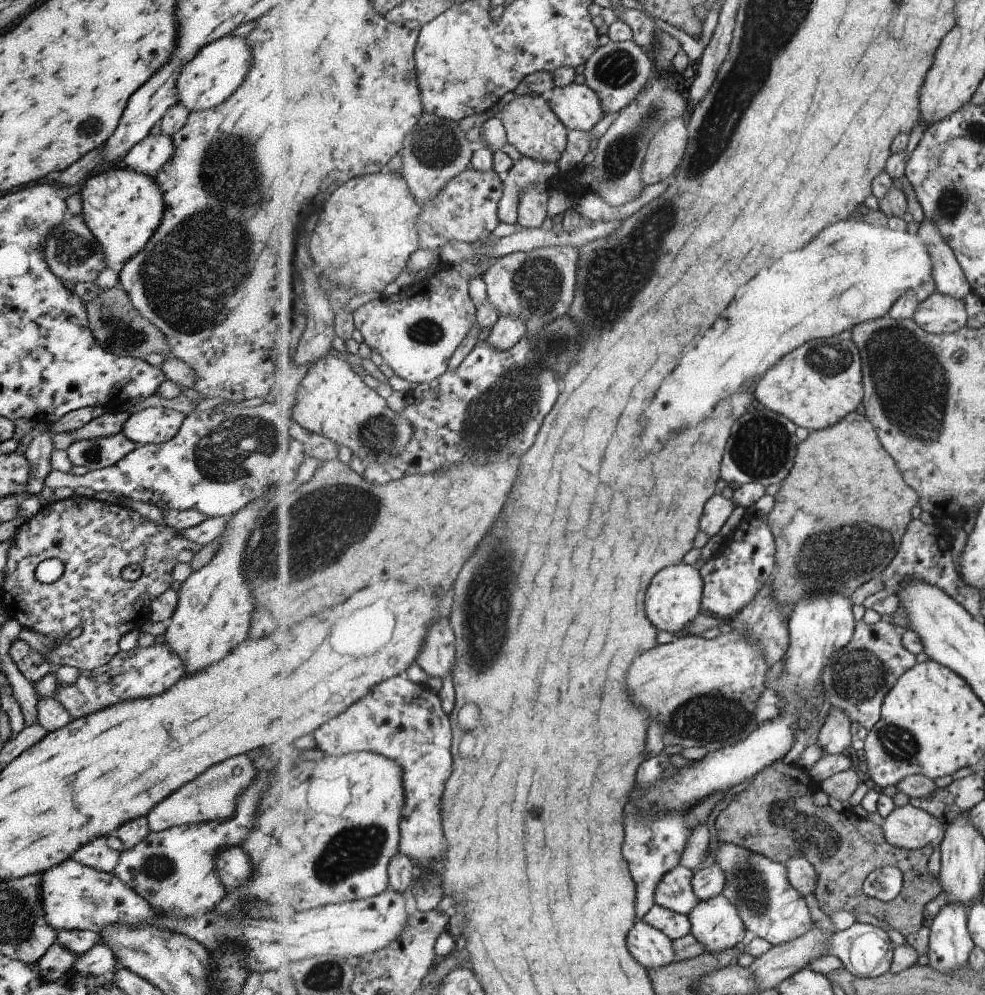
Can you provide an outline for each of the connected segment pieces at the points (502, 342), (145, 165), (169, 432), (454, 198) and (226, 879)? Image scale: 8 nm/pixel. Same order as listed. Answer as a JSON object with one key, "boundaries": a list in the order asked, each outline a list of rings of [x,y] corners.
{"boundaries":[[[[501,316],[491,328],[489,344],[498,351],[513,348],[523,337],[527,336],[528,328],[523,319],[512,316]]],[[[147,133],[124,154],[120,164],[154,177],[159,167],[167,162],[172,154],[172,137],[163,133]]],[[[148,407],[130,414],[120,432],[137,446],[161,444],[175,436],[184,418],[183,413],[171,408]]],[[[469,167],[465,172],[448,182],[448,185],[435,197],[427,208],[422,206],[422,214],[418,218],[420,232],[420,248],[433,249],[438,253],[445,240],[457,240],[468,243],[476,243],[478,240],[489,236],[499,226],[500,216],[498,208],[504,195],[504,178],[495,170],[484,173]]],[[[239,845],[221,849],[214,856],[214,867],[221,884],[229,891],[242,885],[252,871],[248,856]]]]}

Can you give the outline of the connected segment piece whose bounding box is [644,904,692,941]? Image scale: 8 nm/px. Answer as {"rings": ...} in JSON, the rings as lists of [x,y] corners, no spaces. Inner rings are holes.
{"rings":[[[653,905],[646,914],[644,921],[659,930],[662,930],[669,938],[680,939],[692,932],[690,915],[669,910],[661,905]]]}

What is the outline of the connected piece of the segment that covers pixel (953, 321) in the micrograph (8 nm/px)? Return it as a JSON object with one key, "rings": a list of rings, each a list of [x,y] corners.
{"rings":[[[936,290],[927,300],[919,304],[913,319],[927,332],[953,334],[965,327],[969,315],[964,299]]]}

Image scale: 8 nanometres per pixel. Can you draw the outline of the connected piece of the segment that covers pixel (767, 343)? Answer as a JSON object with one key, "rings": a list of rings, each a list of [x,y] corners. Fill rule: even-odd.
{"rings":[[[863,218],[829,226],[811,242],[811,246],[783,256],[771,270],[761,270],[755,280],[737,292],[737,298],[727,308],[727,314],[715,322],[699,346],[683,358],[675,374],[671,374],[671,378],[667,378],[661,386],[651,410],[647,410],[649,436],[663,436],[673,428],[699,424],[709,418],[719,400],[735,392],[741,384],[745,384],[745,380],[761,378],[797,346],[815,338],[837,336],[851,330],[855,324],[885,316],[903,293],[920,287],[933,277],[932,267],[932,256],[919,234],[893,230],[887,225],[873,226]]]}

